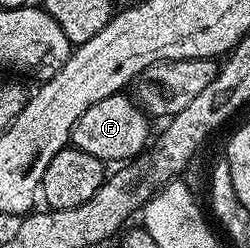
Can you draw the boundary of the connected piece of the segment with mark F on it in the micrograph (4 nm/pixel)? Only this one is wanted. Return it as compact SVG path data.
M128 93L112 94L107 96L107 100L99 100L99 104L91 104L91 108L87 108L83 116L79 116L73 129L71 144L77 150L91 152L91 156L95 156L100 162L113 161L117 162L113 164L121 164L126 160L136 159L146 149L150 141L148 121L150 119L145 111Z

